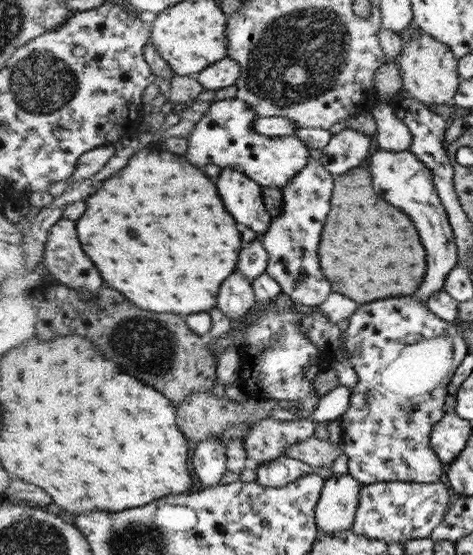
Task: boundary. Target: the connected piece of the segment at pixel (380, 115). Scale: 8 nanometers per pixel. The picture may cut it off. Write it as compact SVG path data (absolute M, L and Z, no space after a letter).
M379 102L372 111L377 124L376 142L382 151L410 150L412 134L388 103Z

